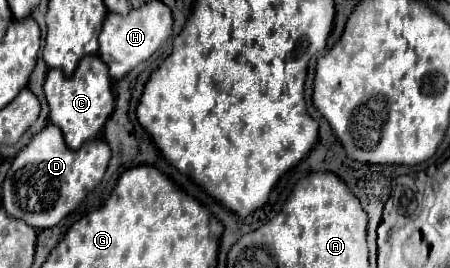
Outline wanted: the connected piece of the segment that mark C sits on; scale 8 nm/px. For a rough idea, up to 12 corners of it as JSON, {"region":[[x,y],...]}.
{"region":[[86,55],[70,79],[50,69],[50,123],[70,149],[96,139],[114,93],[108,67]]}

